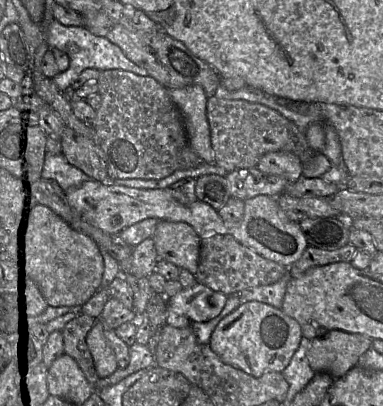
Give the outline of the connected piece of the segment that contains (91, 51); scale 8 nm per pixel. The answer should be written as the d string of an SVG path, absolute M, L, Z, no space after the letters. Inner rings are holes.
M53 20L47 32L47 42L51 49L59 49L66 52L71 58L71 67L64 73L58 74L54 78L55 84L61 90L68 90L80 78L86 69L99 70L126 70L138 75L148 76L146 69L131 61L123 50L109 39L95 35L86 26L68 26Z

